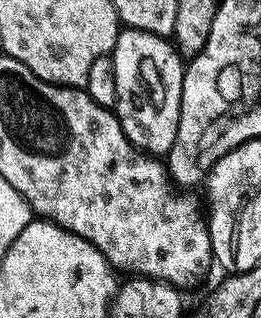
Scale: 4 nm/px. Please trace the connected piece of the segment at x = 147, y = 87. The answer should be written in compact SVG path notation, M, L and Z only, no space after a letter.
M124 29L110 56L116 82L114 114L128 140L153 157L167 156L178 133L182 95L172 95L172 54L175 51L163 35Z

